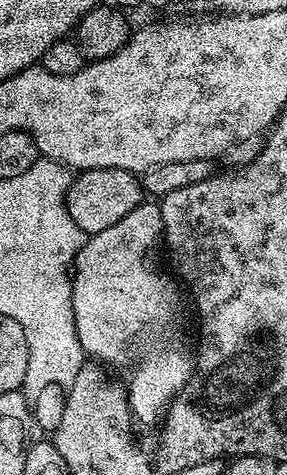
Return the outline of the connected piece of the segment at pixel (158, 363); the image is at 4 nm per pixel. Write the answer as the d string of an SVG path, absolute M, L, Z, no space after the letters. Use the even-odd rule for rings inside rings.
M144 201L132 209L128 217L116 221L116 225L87 238L74 257L70 280L72 313L83 352L91 360L101 361L111 368L130 367L130 413L146 427L157 424L165 416L175 397L196 373L196 355L192 343L186 340L186 319L182 316L183 292L173 278L170 280L158 268L158 247L160 251L163 239L162 208L157 202Z

